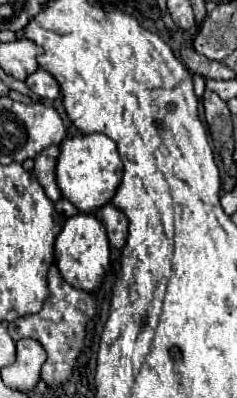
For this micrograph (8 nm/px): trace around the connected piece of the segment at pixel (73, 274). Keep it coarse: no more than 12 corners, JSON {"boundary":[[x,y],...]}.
{"boundary":[[66,219],[54,241],[62,277],[88,293],[110,265],[104,225]]}

